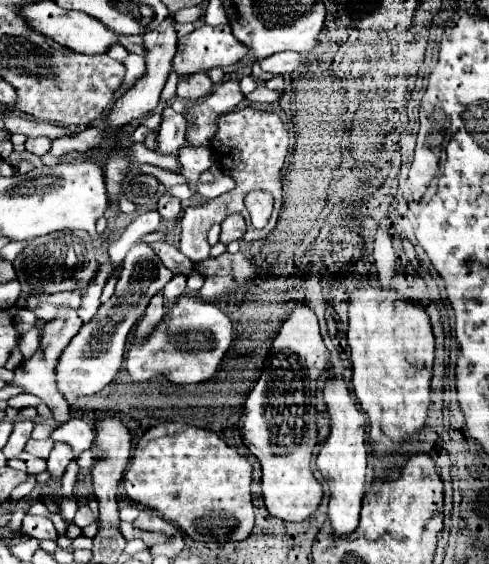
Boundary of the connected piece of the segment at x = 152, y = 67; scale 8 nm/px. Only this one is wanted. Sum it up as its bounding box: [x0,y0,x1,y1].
[108,17,176,129]

